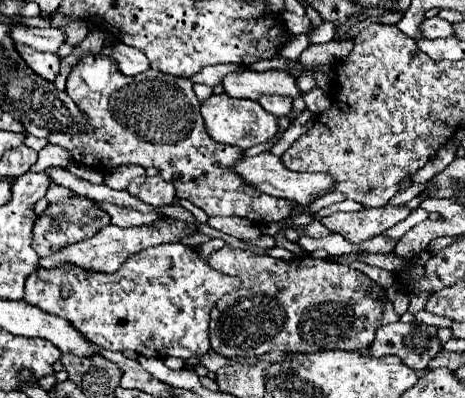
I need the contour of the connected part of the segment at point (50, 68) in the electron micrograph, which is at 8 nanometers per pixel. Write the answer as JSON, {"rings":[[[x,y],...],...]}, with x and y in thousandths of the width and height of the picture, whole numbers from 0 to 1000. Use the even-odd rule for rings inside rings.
{"rings":[[[37,111],[37,126],[41,136],[49,141],[49,151],[80,176],[84,191],[101,196],[101,201],[118,201],[127,191],[127,146],[118,136],[92,136],[92,131],[80,131],[71,121],[58,121],[49,111]]]}

